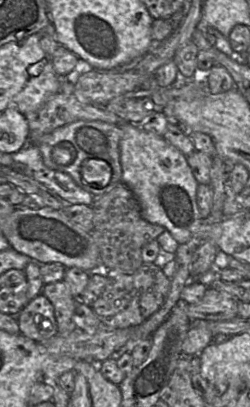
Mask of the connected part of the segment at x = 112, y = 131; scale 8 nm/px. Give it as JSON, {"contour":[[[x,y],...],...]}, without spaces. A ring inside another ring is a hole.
{"contour":[[[77,120],[41,136],[35,145],[38,146],[42,160],[48,168],[70,175],[78,186],[81,186],[81,165],[86,159],[96,158],[108,162],[112,170],[109,183],[104,188],[86,189],[96,198],[110,191],[122,181],[120,139],[120,125],[102,121]]]}

